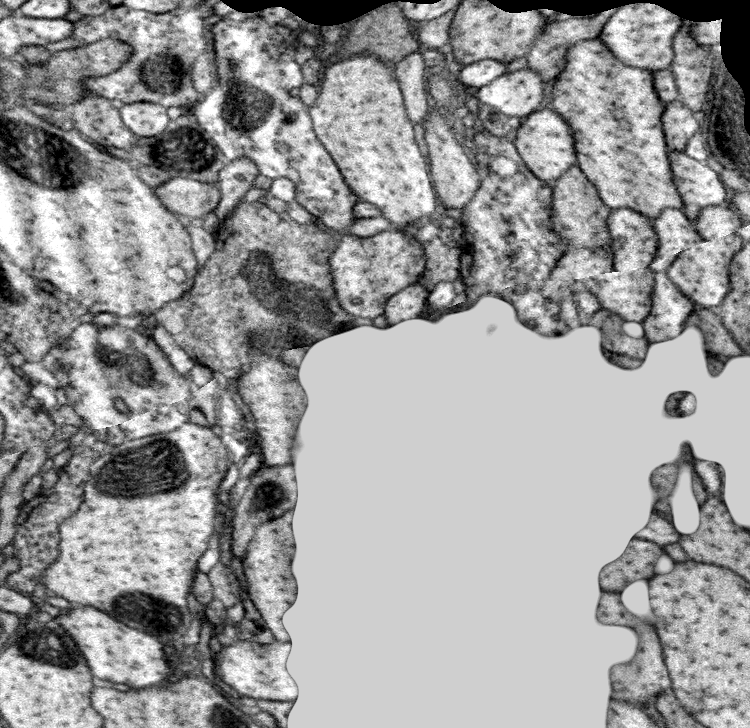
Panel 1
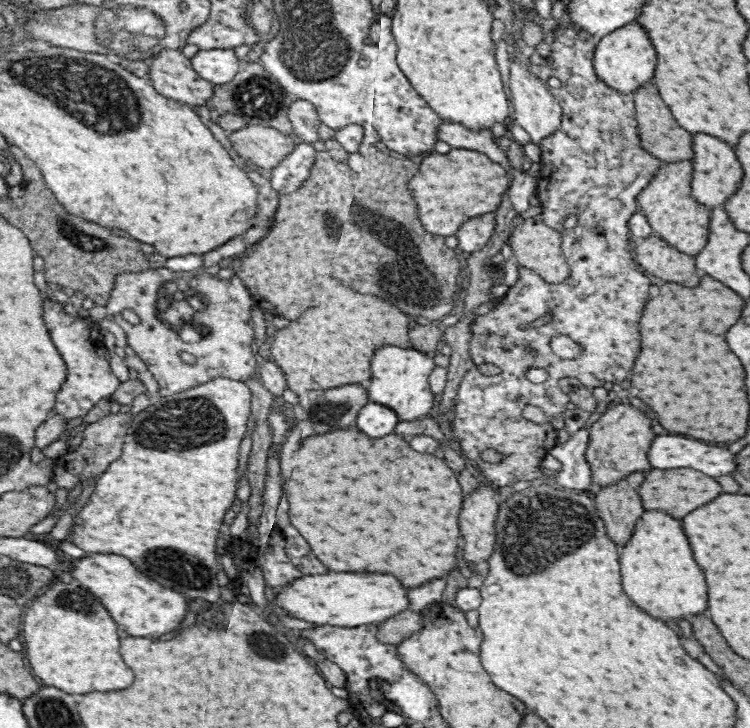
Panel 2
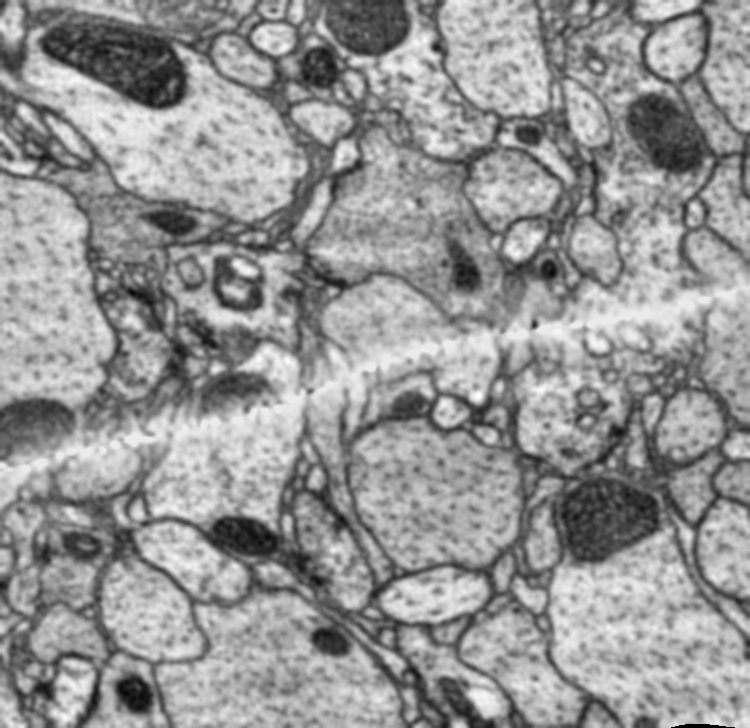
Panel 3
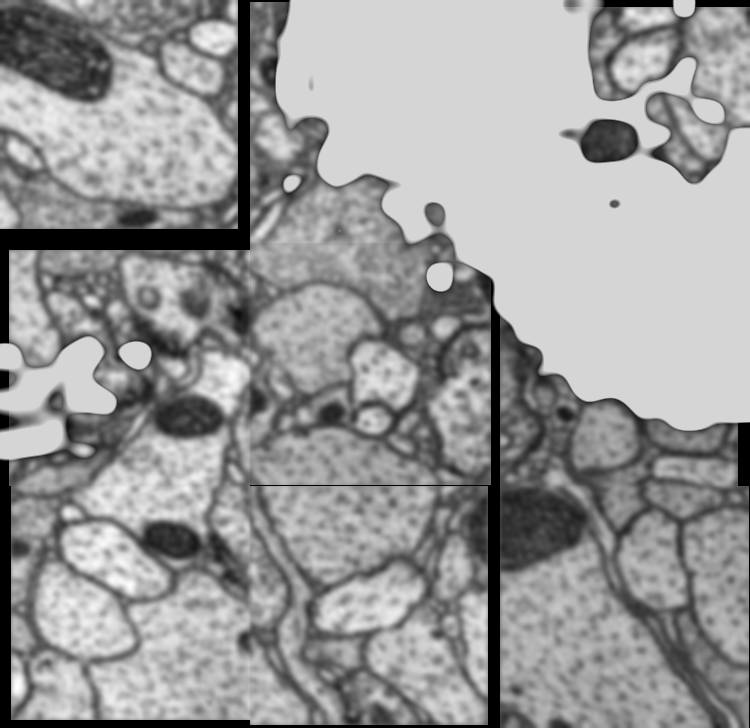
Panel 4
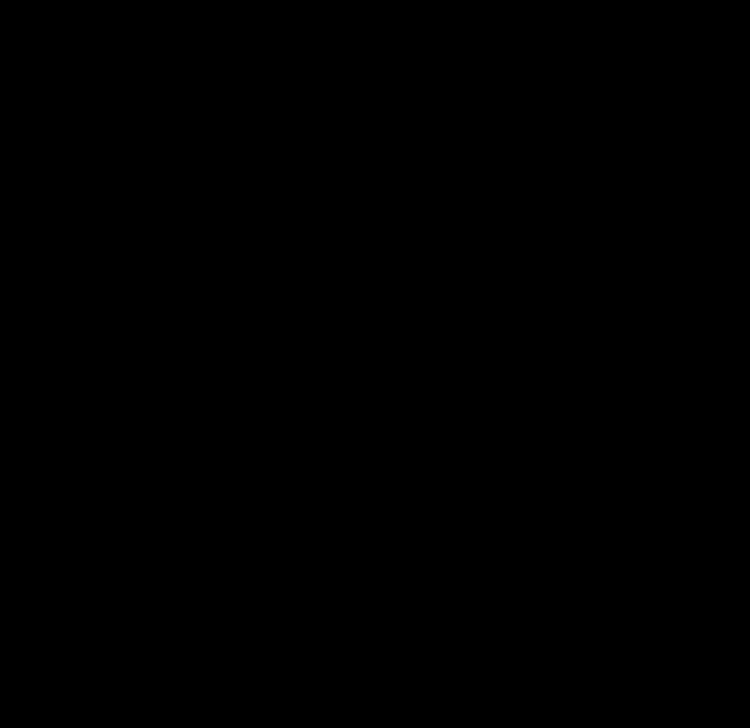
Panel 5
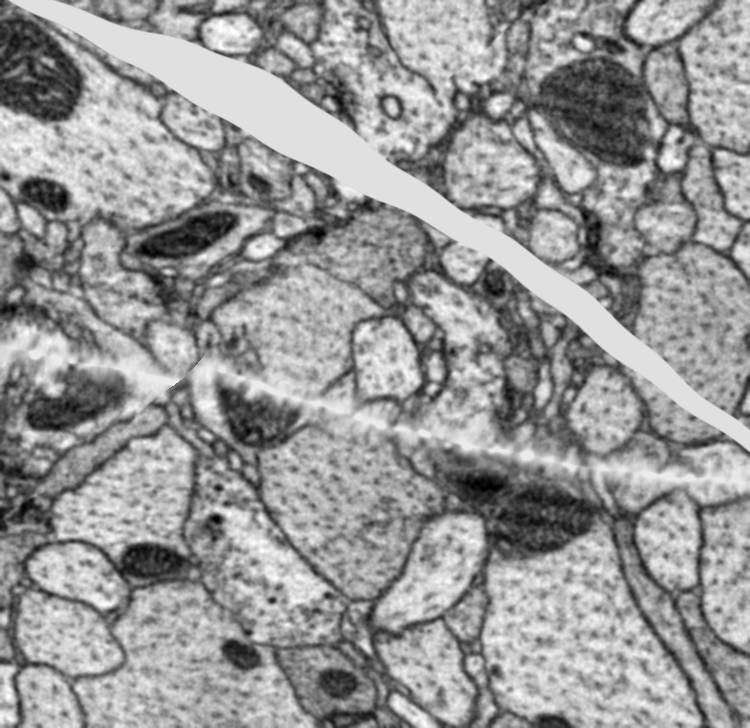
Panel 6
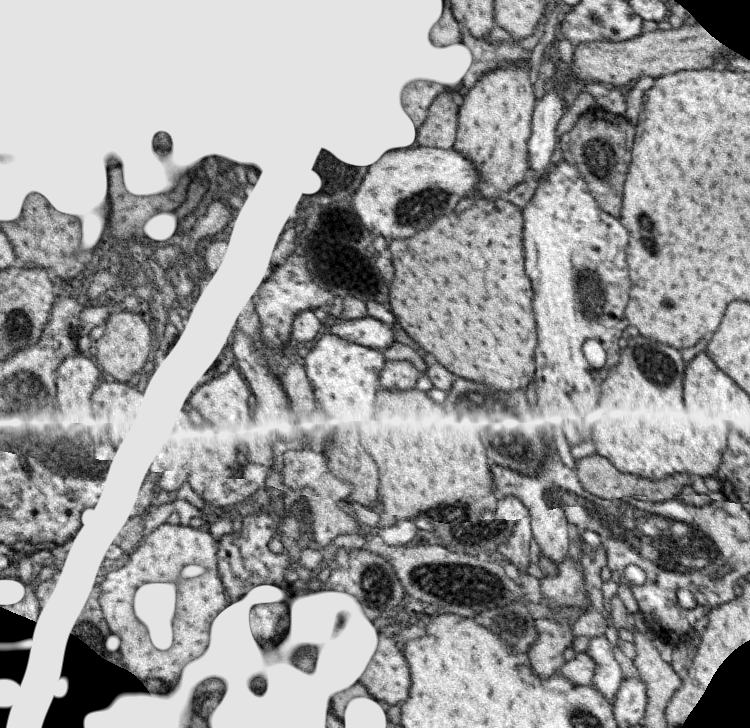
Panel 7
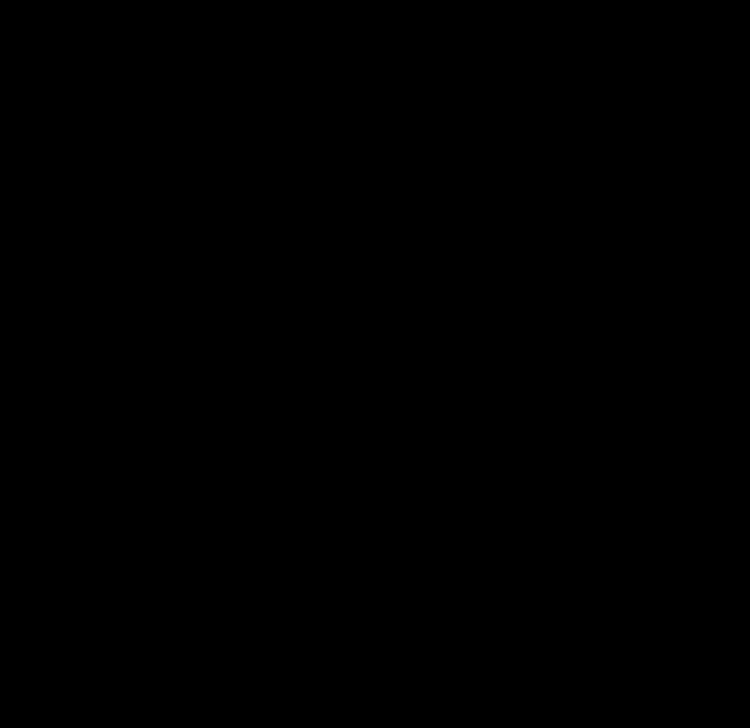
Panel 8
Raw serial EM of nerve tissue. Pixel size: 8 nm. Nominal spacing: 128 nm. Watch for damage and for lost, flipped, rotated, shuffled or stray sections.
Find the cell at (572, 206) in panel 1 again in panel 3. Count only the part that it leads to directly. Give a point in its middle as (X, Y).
(721, 140)

